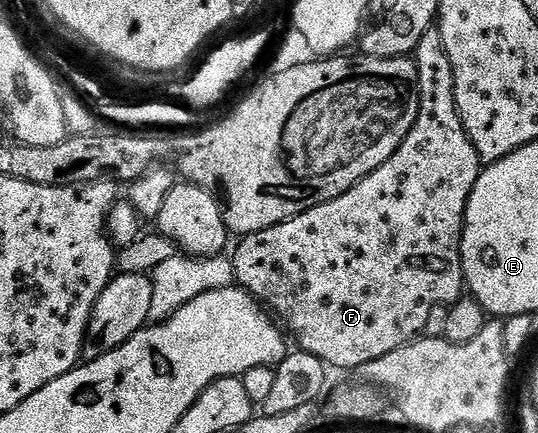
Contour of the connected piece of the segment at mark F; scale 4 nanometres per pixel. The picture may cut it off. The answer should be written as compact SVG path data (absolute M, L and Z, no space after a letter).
M433 26L426 34L422 34L422 42L418 42L414 53L416 69L418 70L418 118L406 134L402 146L394 150L394 154L385 164L378 166L362 182L354 185L349 192L326 202L322 206L314 206L278 226L270 226L270 230L262 230L258 234L250 234L239 241L236 253L231 253L230 259L236 275L235 283L245 292L255 296L265 309L289 333L296 335L299 351L314 354L329 369L352 368L359 370L366 366L366 362L374 362L378 358L386 358L390 350L398 350L404 344L410 344L423 333L427 320L430 319L430 310L441 306L451 306L465 295L464 267L460 243L464 233L464 215L470 194L474 190L474 182L478 182L482 171L482 161L478 150L474 150L474 142L466 134L462 126L462 118L458 114L458 106L454 98L454 66L450 66L450 54L446 54L446 46L442 46L442 34L439 27Z

